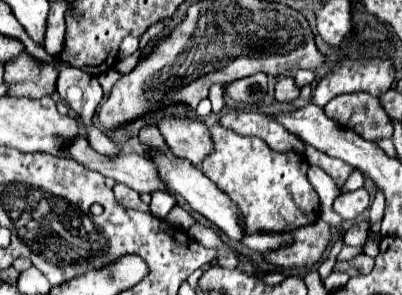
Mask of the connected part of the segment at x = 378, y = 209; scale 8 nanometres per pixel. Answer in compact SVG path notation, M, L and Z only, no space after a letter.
M376 191L376 197L370 205L370 223L380 221L384 215L384 195L380 195L380 191Z

